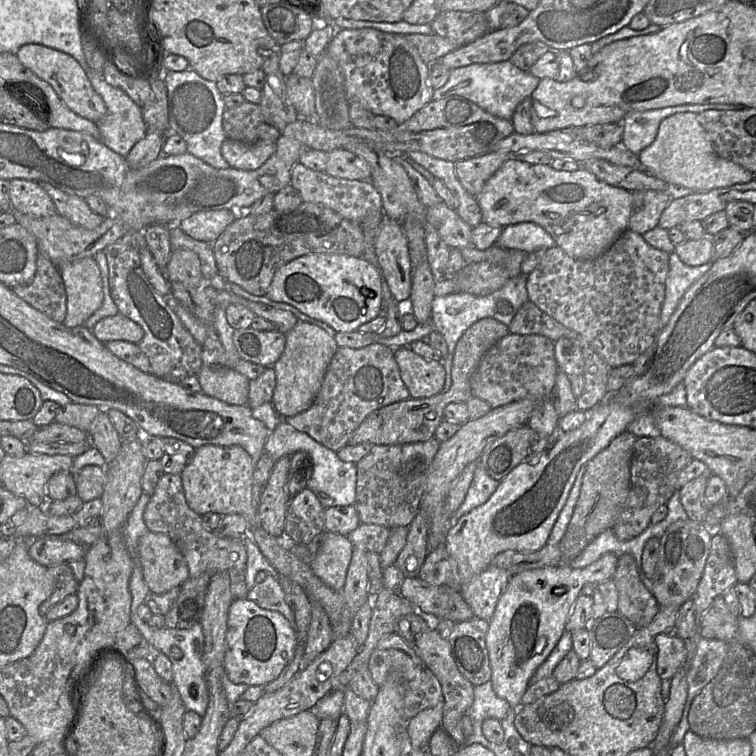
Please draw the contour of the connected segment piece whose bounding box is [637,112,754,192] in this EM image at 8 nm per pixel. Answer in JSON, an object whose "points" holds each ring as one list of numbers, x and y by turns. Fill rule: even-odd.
{"points":[[676,113,663,119,655,140,638,155,647,173,666,182,670,188,680,192,702,192,716,188,750,182,754,174,740,165,719,157,713,147,709,134,697,119,697,113]]}

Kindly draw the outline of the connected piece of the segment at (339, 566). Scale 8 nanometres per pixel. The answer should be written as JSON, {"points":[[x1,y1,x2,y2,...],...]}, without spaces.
{"points":[[326,531,313,556,312,571,328,587,342,591,353,551,354,545,347,536]]}

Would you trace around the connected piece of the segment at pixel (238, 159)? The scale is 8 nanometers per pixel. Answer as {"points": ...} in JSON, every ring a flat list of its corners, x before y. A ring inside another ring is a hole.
{"points":[[226,137,221,146,221,153,230,167,255,170,268,160,276,148,276,142,259,139,254,143,245,143]]}

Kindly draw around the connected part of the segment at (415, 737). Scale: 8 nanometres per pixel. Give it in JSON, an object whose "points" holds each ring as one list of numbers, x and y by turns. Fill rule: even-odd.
{"points":[[440,702,409,719,406,728,412,746,416,749,426,749,431,735,441,726,442,718,443,702]]}

